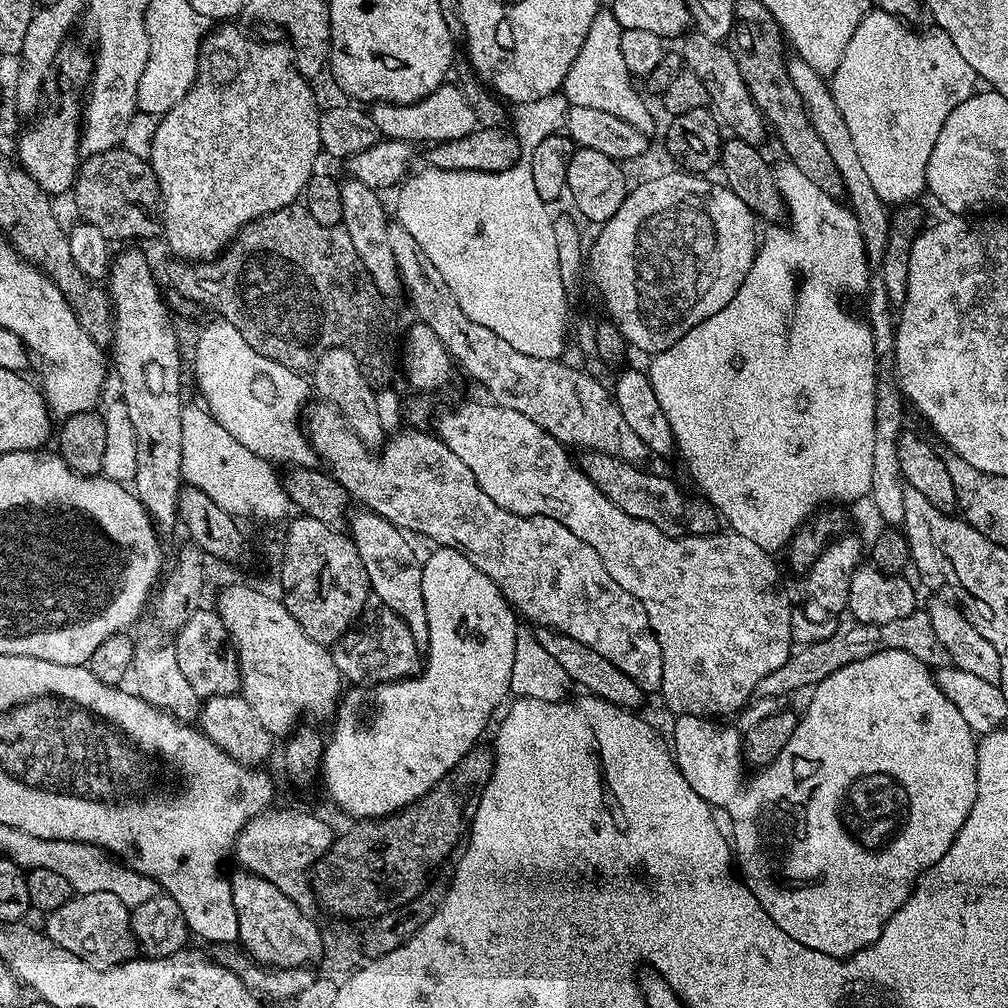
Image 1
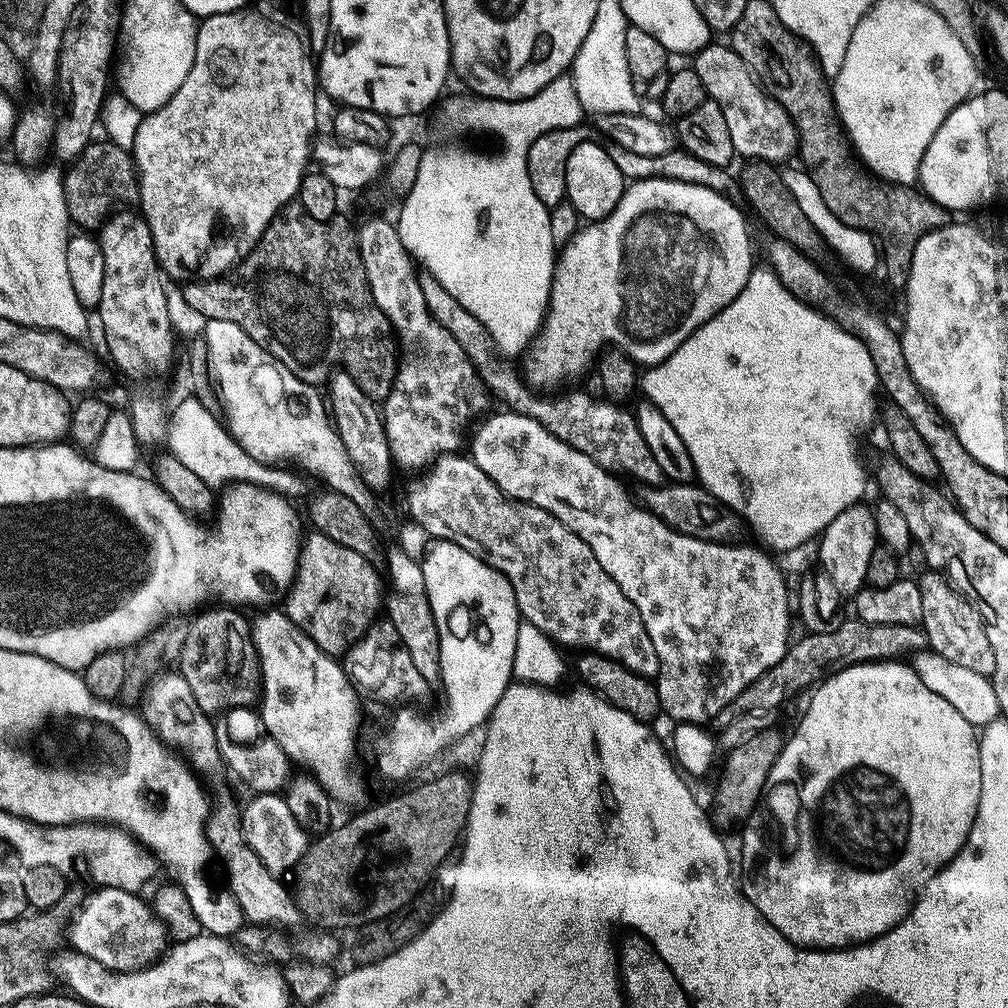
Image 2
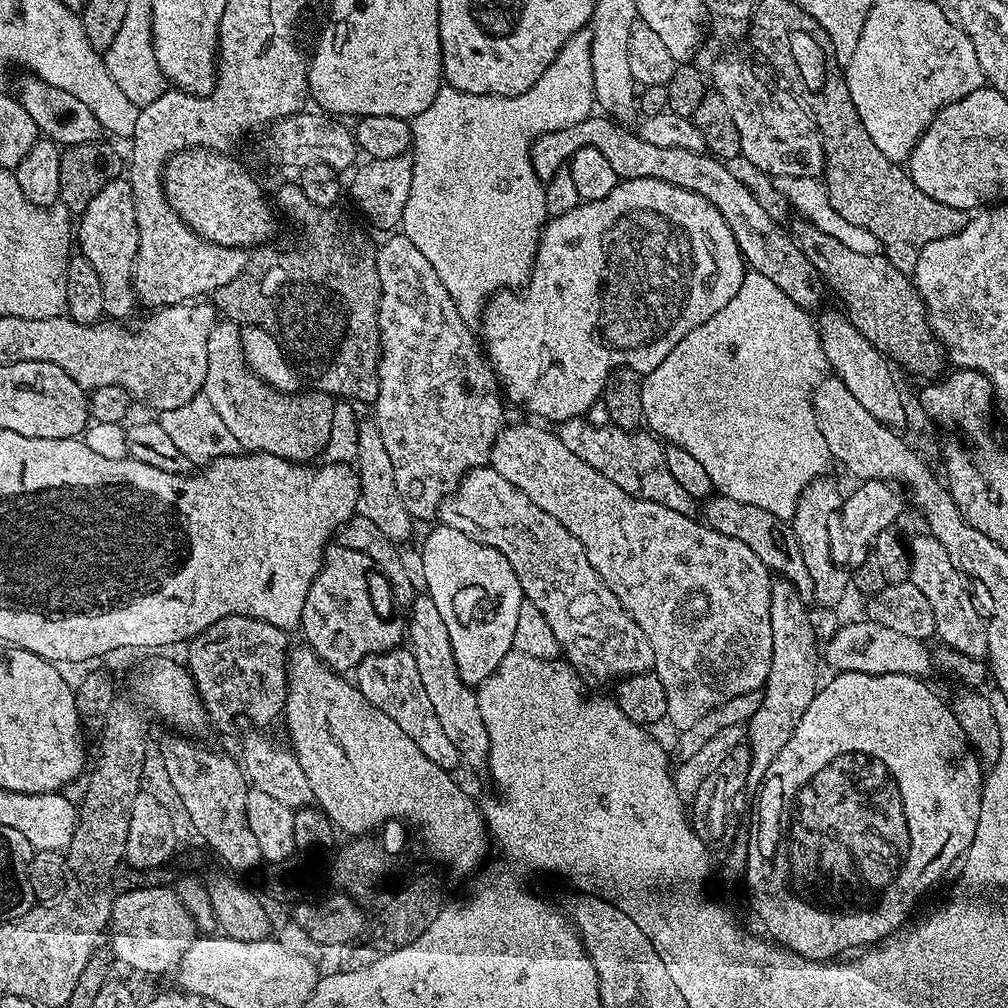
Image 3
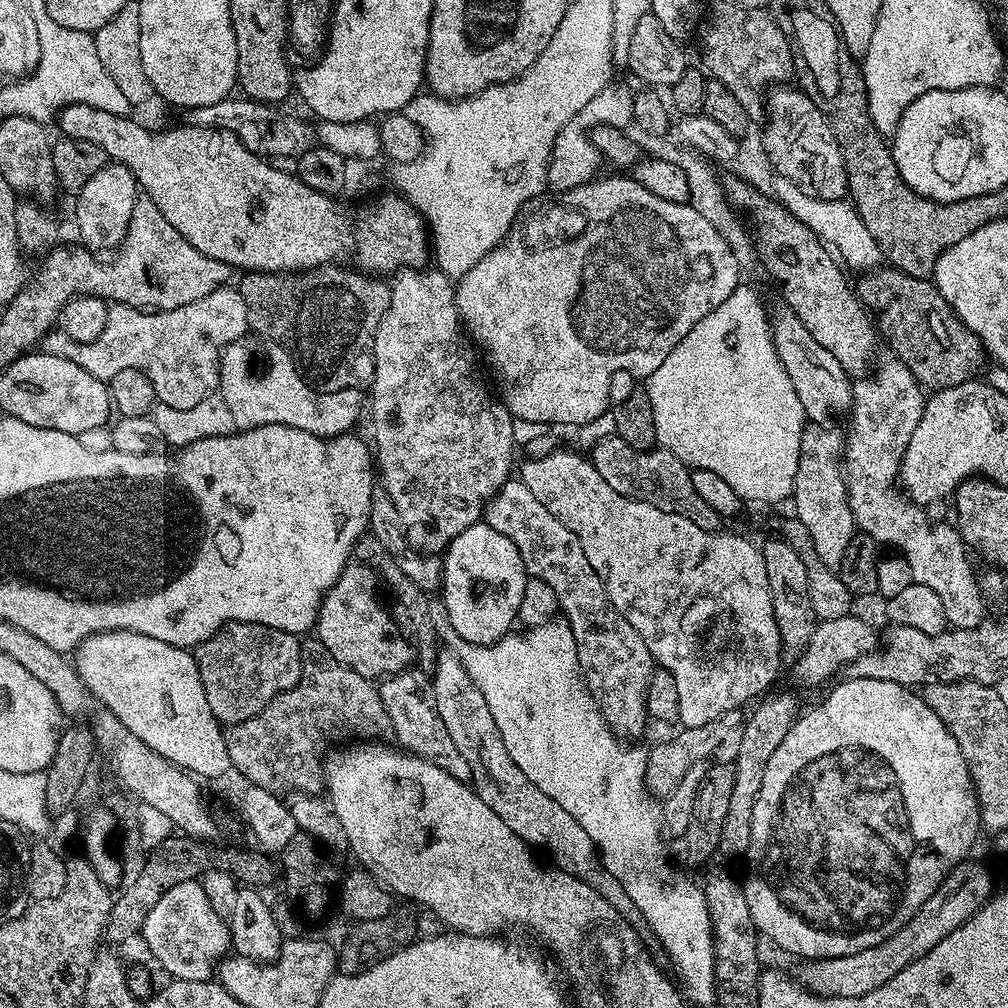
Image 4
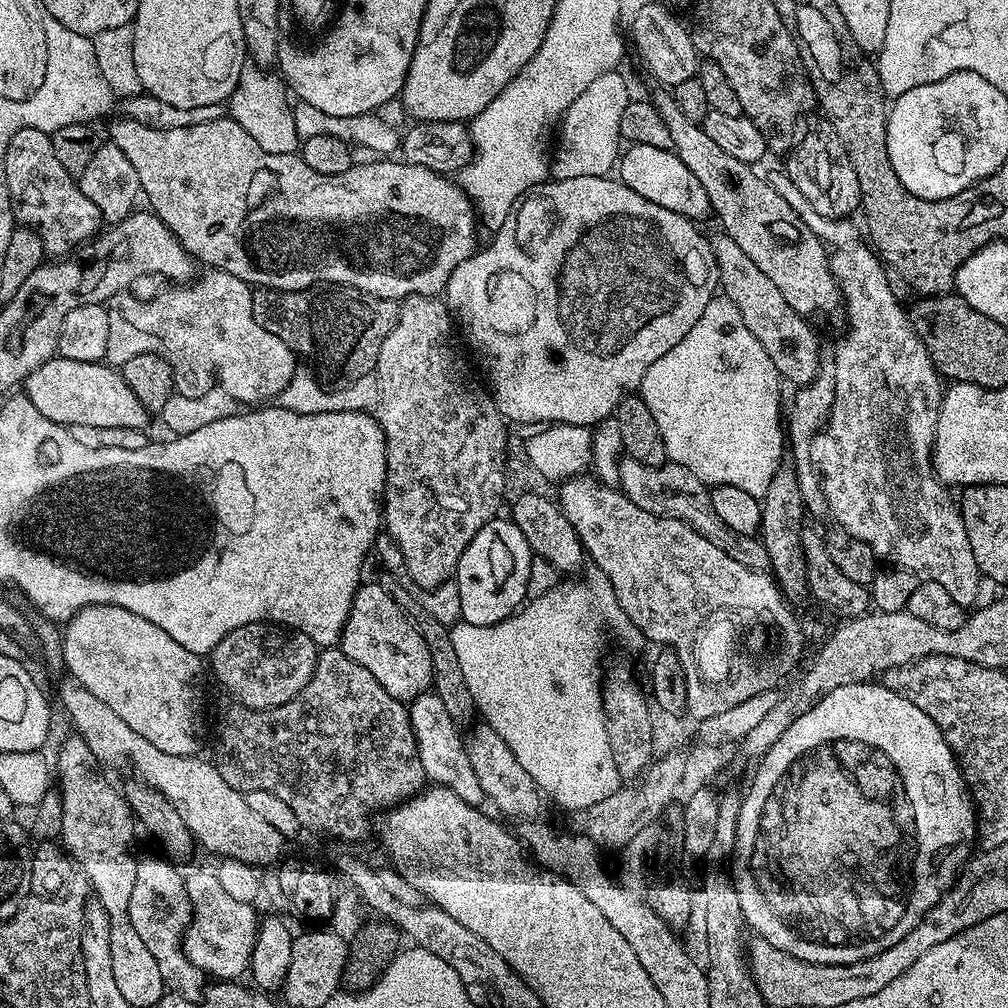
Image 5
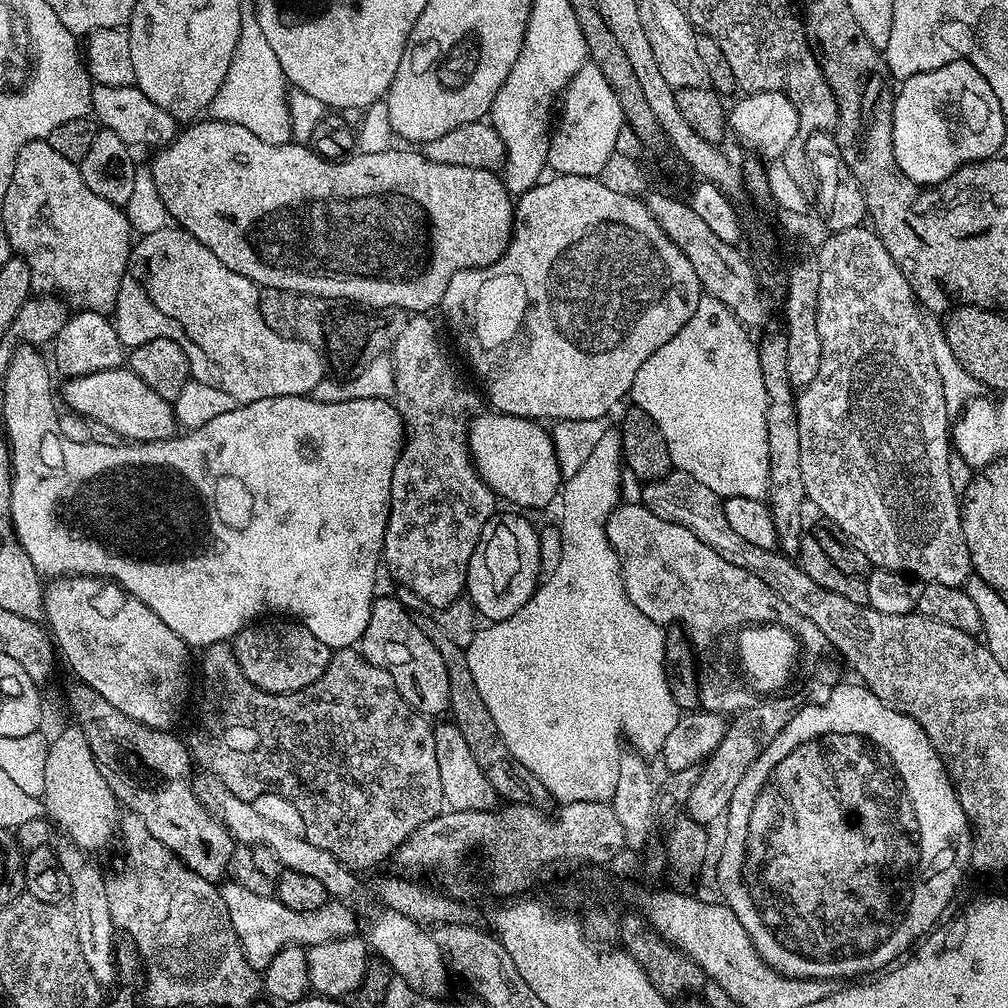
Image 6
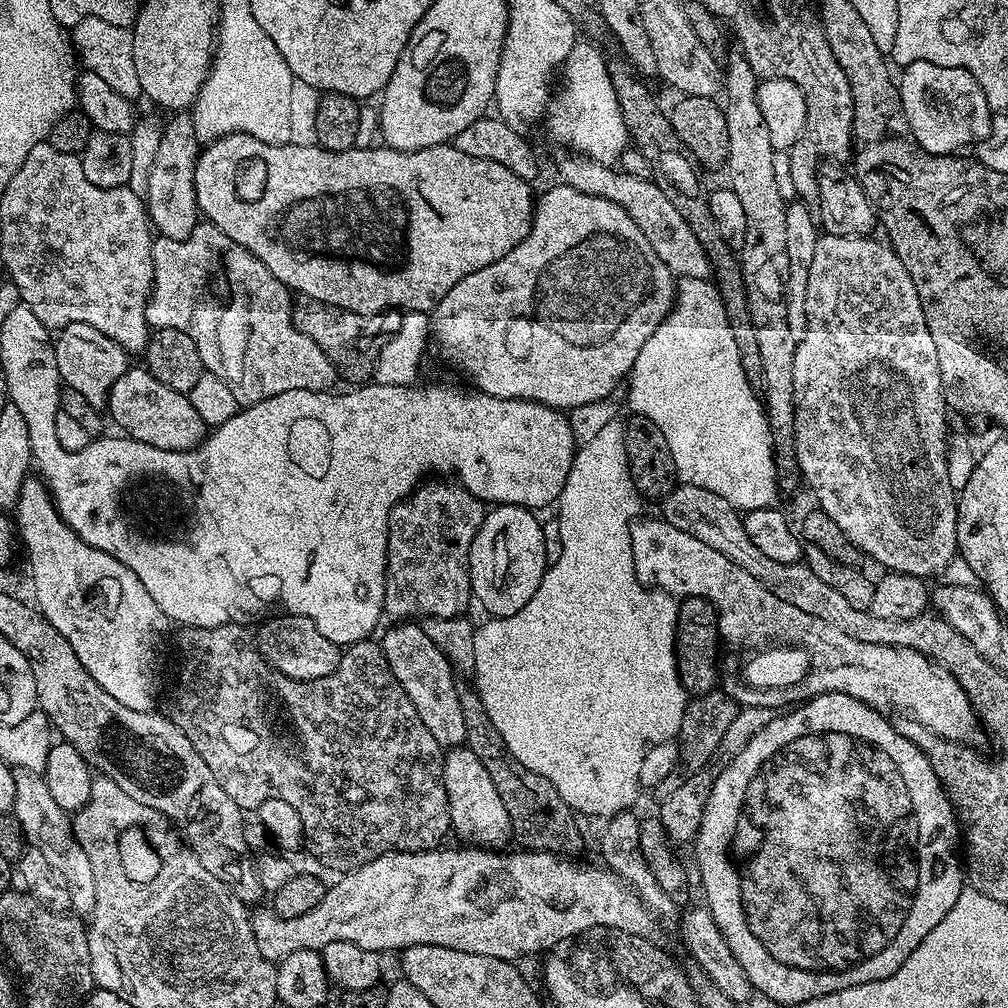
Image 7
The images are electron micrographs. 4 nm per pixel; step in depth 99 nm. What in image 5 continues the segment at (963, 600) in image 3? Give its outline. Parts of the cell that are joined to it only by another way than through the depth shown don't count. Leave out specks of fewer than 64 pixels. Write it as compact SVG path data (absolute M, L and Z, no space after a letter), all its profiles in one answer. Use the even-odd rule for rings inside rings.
M863 243L837 247L837 252L833 251L830 256L832 273L840 287L842 312L848 315L848 329L836 348L836 365L830 368L834 382L832 409L826 427L812 440L810 459L820 475L827 511L830 516L832 512L836 519L833 521L839 527L854 534L854 538L862 538L881 561L889 560L889 565L904 568L920 580L938 582L954 602L968 610L980 596L980 567L974 562L974 550L970 550L970 538L966 538L959 507L948 497L949 489L940 483L932 469L942 377L914 330L909 313L900 305L885 265Z

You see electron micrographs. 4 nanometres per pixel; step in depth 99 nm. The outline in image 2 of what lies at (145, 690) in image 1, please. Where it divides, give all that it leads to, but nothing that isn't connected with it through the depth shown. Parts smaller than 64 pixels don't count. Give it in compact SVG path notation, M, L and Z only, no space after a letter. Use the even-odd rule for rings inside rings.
M161 674L148 685L148 690L142 698L142 715L145 722L150 726L154 735L179 754L186 761L192 772L201 777L212 776L219 768L225 767L224 757L220 755L216 726L213 717L198 706L194 693L186 678L178 674Z

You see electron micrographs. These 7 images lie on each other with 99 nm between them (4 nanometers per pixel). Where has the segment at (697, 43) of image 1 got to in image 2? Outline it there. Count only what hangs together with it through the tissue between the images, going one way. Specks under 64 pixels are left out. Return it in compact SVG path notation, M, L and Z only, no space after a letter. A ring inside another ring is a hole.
M711 42L696 53L690 64L702 78L702 86L708 92L708 99L722 106L726 127L730 129L730 142L734 142L737 157L749 161L766 160L779 165L780 160L788 160L797 155L798 133L790 114L770 95L754 75L748 63L727 43Z

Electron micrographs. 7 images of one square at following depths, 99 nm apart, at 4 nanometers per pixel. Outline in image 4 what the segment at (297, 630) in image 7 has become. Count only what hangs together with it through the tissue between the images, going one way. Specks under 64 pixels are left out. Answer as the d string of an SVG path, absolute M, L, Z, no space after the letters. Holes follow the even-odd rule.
M235 620L232 624L223 624L213 636L206 638L206 642L202 642L194 649L194 655L202 678L202 686L206 690L206 702L210 702L214 718L224 726L246 722L246 718L257 716L274 698L278 698L286 690L295 688L304 672L301 637L295 632L274 630L270 626L254 622Z

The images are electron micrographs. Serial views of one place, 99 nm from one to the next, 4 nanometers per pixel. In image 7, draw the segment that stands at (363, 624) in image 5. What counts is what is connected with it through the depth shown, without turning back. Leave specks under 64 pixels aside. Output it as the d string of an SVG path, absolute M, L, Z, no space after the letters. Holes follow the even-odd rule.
M396 622L382 639L384 657L394 678L406 690L410 702L414 702L414 710L418 710L418 718L434 734L441 746L460 746L466 738L466 722L462 718L462 702L457 677L451 663L423 632L416 622Z

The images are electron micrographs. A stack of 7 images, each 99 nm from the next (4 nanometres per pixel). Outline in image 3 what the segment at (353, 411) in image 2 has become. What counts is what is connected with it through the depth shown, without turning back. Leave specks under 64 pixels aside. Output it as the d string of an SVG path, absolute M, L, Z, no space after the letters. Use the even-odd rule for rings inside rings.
M361 423L358 436L358 454L354 462L360 484L361 513L381 528L384 535L388 536L390 540L407 541L412 536L410 534L414 518L406 510L406 504L398 491L394 465L391 463L390 454L382 441L380 429L375 423Z

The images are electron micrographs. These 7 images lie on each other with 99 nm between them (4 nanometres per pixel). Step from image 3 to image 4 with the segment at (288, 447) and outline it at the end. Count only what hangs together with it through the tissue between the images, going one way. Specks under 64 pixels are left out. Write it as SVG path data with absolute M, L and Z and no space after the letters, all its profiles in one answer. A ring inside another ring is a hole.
M244 342L230 344L220 354L218 394L226 402L237 429L285 424L325 438L348 434L355 429L352 427L359 422L360 411L366 408L366 396L361 389L317 390L302 375L292 353L279 346L271 349L264 376L252 376L252 352L246 345Z

